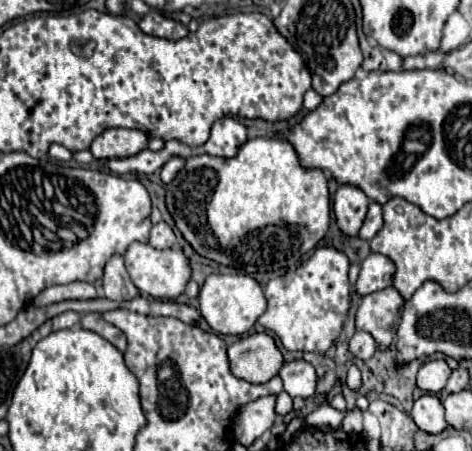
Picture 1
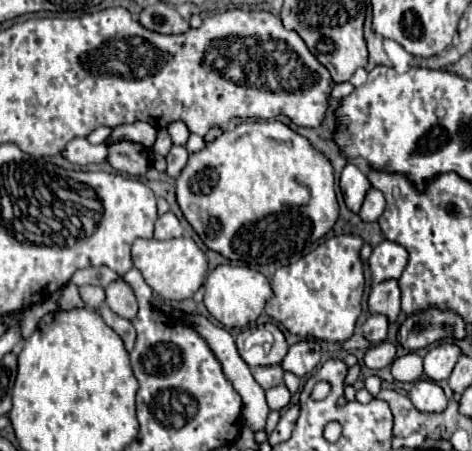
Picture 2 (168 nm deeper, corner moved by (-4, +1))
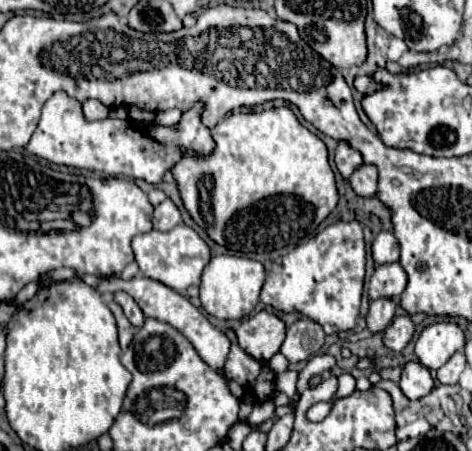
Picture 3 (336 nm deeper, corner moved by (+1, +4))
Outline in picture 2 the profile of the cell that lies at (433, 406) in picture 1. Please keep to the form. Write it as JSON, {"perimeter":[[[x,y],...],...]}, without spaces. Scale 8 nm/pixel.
{"perimeter":[[[429,379],[417,381],[409,391],[409,399],[423,413],[441,413],[447,409],[447,403],[449,403],[443,389]]]}

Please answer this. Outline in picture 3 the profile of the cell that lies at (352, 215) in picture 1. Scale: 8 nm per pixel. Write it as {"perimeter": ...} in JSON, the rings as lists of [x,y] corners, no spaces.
{"perimeter":[[[338,140],[336,146],[336,158],[334,158],[340,174],[348,180],[350,172],[354,172],[354,168],[358,168],[358,164],[362,164],[362,154],[350,146],[350,142],[346,140]]]}

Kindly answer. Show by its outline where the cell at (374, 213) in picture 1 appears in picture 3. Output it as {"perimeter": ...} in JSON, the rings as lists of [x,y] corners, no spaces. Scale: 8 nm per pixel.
{"perimeter":[[[374,164],[358,166],[350,176],[350,184],[354,192],[358,192],[360,196],[376,194],[376,182],[378,182],[378,170]]]}

